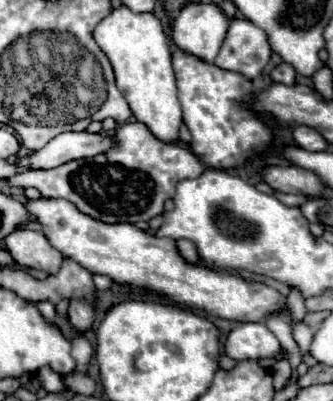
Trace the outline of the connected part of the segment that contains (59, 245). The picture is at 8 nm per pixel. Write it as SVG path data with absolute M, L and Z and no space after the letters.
M39 198L27 200L27 210L37 216L37 222L43 224L43 234L47 240L65 256L79 262L91 274L105 274L119 284L133 284L141 288L151 288L167 298L213 312L215 316L241 322L259 322L265 316L283 308L285 298L273 288L257 282L247 282L229 272L219 272L205 266L187 264L171 238L151 236L133 224L105 224L87 214L81 214L71 202L63 198Z

